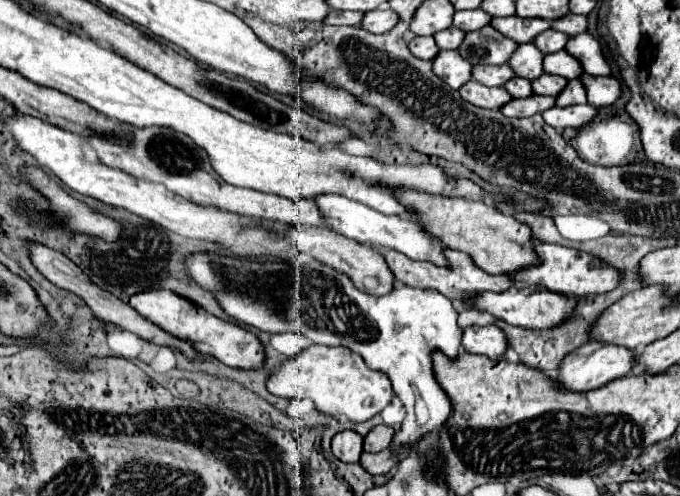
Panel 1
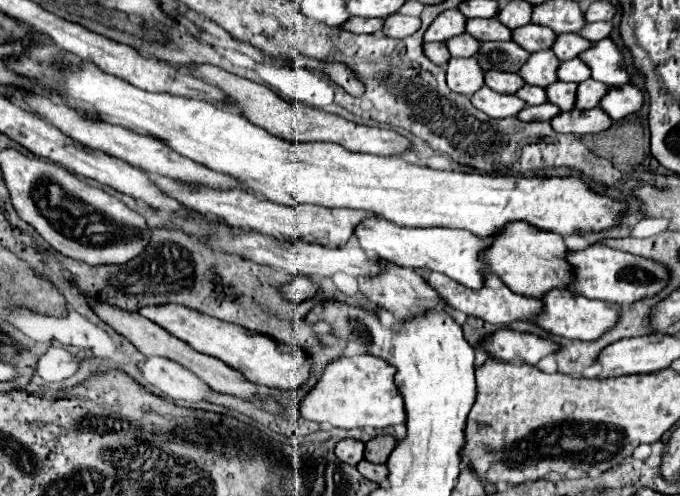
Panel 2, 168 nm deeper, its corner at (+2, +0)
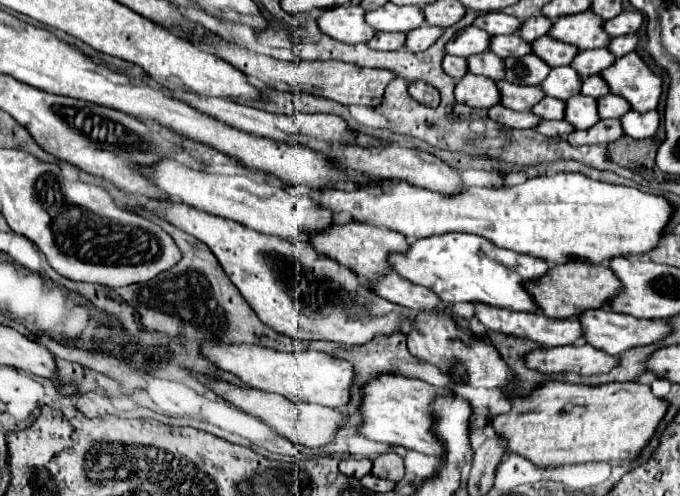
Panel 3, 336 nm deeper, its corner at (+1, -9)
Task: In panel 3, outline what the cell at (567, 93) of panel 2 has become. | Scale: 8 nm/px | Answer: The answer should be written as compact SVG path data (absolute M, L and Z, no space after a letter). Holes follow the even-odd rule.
M583 94L571 96L569 100L565 100L565 120L579 130L591 128L599 120L597 100Z

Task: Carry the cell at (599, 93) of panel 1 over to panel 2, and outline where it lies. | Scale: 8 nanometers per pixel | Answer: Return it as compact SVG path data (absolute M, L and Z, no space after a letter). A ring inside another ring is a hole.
M634 85L624 87L612 87L608 95L600 101L600 107L614 119L620 121L624 117L630 117L638 113L644 105L644 93Z

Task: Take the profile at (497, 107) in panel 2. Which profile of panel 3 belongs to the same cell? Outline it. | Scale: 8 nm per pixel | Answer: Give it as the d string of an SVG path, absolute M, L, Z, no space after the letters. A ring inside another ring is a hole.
M495 104L493 108L487 110L487 116L507 128L535 128L539 124L539 116L533 112L513 112L501 104Z

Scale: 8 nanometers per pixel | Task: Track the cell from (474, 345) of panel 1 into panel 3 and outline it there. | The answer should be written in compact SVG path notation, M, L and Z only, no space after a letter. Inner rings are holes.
M567 344L555 348L537 348L523 356L525 364L537 372L553 374L563 370L573 370L577 374L599 374L609 372L617 358L609 356L601 350L595 350L589 344Z

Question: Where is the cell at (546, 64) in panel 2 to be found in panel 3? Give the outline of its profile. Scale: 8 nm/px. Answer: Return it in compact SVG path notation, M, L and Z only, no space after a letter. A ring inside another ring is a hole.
M569 66L551 68L549 76L541 82L541 90L545 92L545 96L553 96L559 100L567 100L579 94L579 88L581 88L581 76L577 76L577 72L573 72L573 68Z

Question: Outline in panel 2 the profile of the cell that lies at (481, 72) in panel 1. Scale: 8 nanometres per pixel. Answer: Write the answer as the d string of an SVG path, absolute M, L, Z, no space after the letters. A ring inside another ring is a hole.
M486 71L486 85L498 93L514 95L520 87L524 87L524 79L520 79L518 73L506 73L506 71Z

